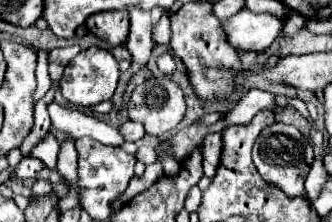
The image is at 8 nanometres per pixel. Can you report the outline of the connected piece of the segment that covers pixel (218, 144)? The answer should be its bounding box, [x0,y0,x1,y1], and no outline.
[204,134,222,178]

